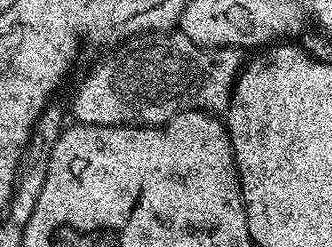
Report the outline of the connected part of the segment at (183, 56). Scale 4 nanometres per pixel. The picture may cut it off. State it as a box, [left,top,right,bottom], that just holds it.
[71,31,245,126]

